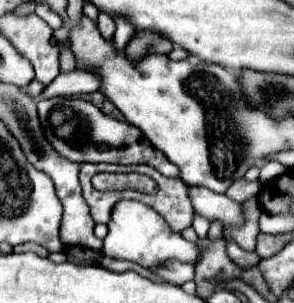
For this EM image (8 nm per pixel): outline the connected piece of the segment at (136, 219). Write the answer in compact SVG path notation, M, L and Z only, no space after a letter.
M122 199L114 205L102 251L106 257L126 259L150 268L170 259L182 261L182 263L196 263L196 257L200 257L200 241L190 243L180 233L172 233L172 229L168 229L168 223L152 207L138 201Z

